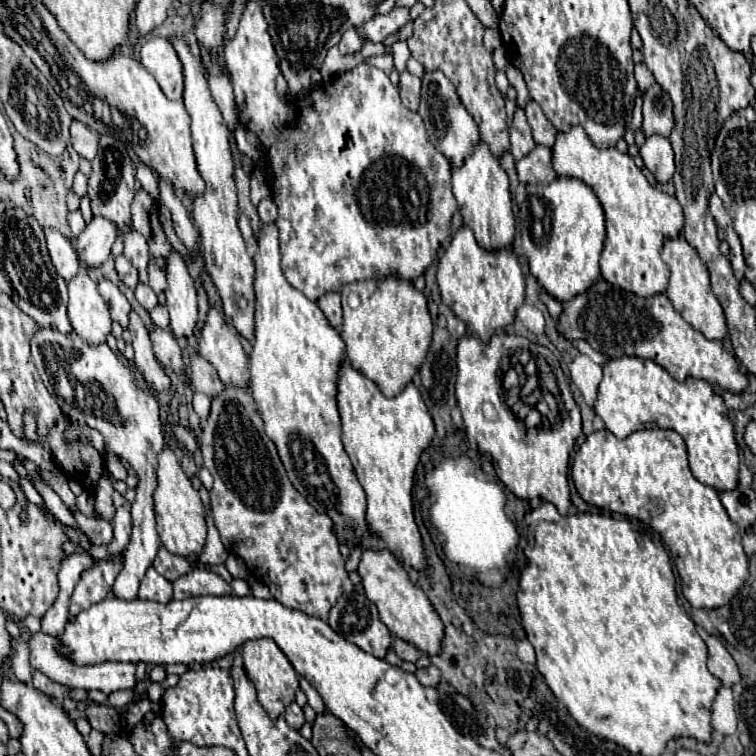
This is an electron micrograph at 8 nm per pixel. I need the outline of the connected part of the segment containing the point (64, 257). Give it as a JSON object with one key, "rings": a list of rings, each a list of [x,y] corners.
{"rings":[[[48,230],[46,244],[48,244],[48,252],[56,272],[68,282],[72,276],[78,274],[78,268],[80,268],[80,260],[72,242],[58,230]]]}

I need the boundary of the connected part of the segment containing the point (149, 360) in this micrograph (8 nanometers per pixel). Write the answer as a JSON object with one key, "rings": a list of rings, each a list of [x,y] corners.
{"rings":[[[134,310],[130,312],[128,318],[130,318],[128,330],[132,334],[132,346],[134,346],[134,352],[136,352],[136,358],[134,358],[136,370],[140,372],[144,382],[150,384],[152,390],[156,390],[156,392],[168,390],[170,388],[170,378],[166,376],[162,364],[154,356],[152,342],[150,342],[150,336],[148,336],[148,330],[146,330],[144,322],[140,320],[140,316]]]}

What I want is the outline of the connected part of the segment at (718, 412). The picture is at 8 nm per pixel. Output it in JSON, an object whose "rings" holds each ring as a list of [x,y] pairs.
{"rings":[[[636,356],[612,358],[602,370],[604,378],[598,386],[594,412],[616,438],[626,438],[632,432],[646,428],[676,430],[686,442],[690,470],[702,484],[716,490],[732,490],[738,484],[740,456],[734,440],[734,426],[728,418],[724,400],[706,380],[686,378],[684,382],[678,382],[656,362]]]}

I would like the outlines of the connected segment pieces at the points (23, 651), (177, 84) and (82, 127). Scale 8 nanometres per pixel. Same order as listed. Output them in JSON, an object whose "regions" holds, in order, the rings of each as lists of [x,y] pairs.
{"regions":[[[[14,618],[14,622],[18,624],[20,628],[20,638],[16,642],[16,648],[14,648],[14,654],[10,658],[12,662],[12,672],[14,676],[24,682],[24,684],[30,684],[30,678],[32,678],[32,666],[30,666],[30,630],[24,626],[22,620]]],[[[154,36],[142,44],[140,62],[144,68],[156,78],[158,86],[170,100],[182,100],[184,78],[182,64],[178,62],[176,50],[172,48],[168,38]]],[[[72,122],[70,126],[70,134],[72,134],[72,144],[74,144],[74,150],[86,158],[86,160],[94,160],[96,156],[96,150],[98,150],[98,136],[82,122]]]]}

